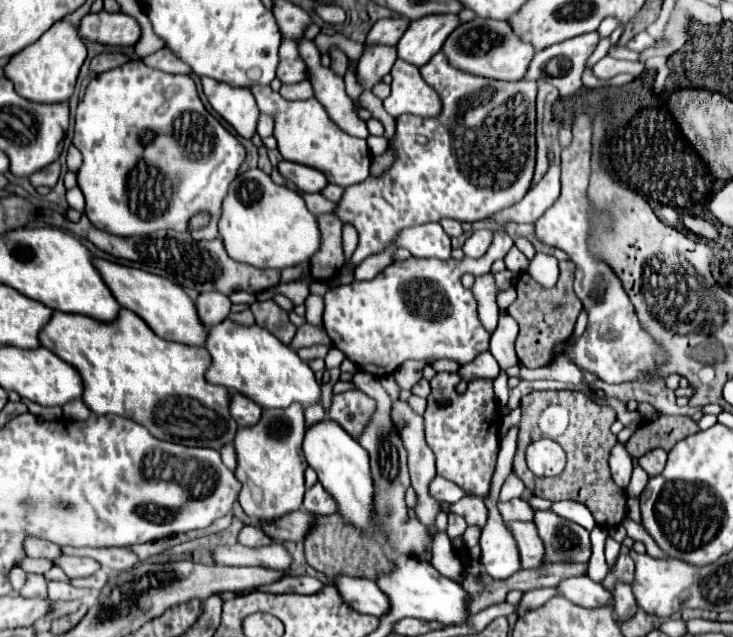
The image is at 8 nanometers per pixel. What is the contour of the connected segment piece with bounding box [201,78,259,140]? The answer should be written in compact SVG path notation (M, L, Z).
M201 78L201 84L213 110L219 112L241 138L251 140L257 132L259 120L259 108L253 94L247 88L235 88L211 78Z

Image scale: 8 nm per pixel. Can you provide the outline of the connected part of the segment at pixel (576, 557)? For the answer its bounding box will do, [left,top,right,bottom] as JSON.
[535,512,591,562]

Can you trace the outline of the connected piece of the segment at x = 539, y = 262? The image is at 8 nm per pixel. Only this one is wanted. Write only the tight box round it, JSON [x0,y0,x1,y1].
[527,254,559,288]

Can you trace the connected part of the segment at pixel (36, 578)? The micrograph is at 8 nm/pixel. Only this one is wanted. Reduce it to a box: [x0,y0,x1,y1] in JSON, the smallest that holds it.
[21,574,47,598]

